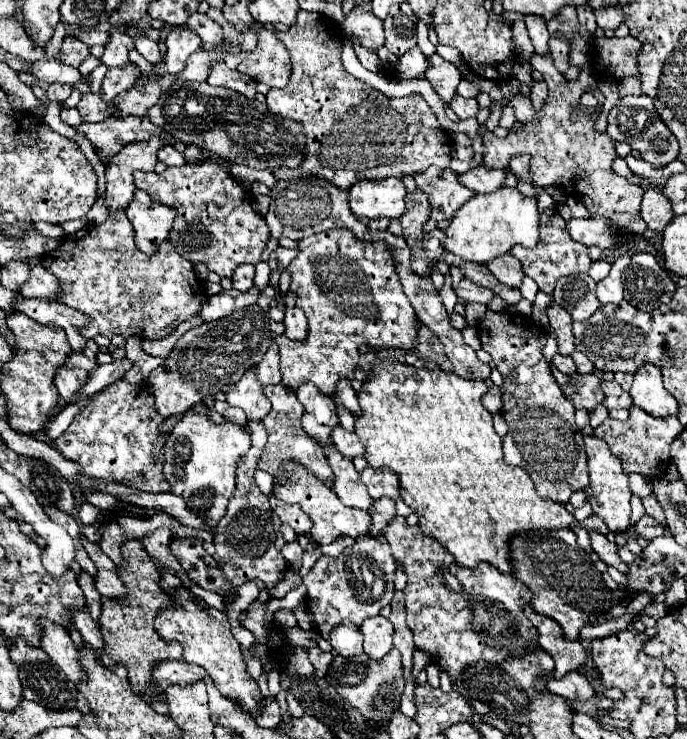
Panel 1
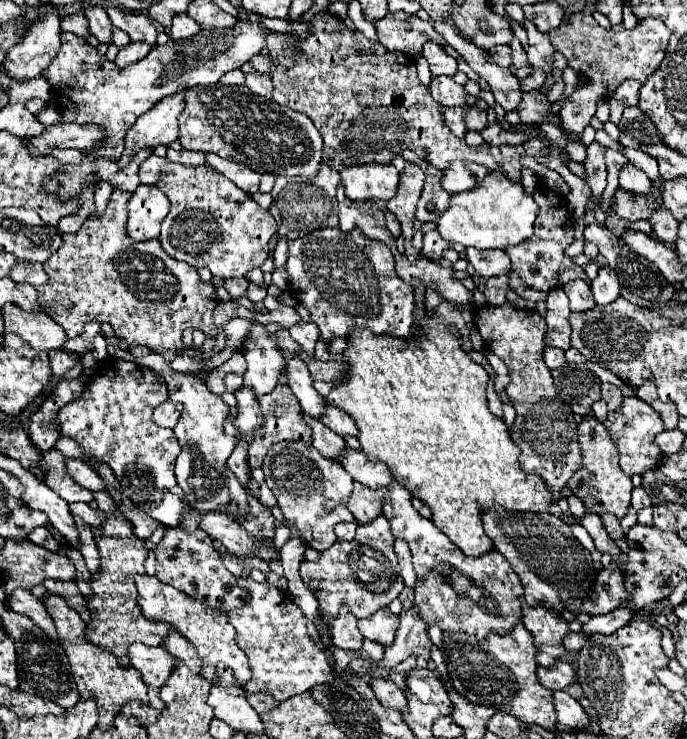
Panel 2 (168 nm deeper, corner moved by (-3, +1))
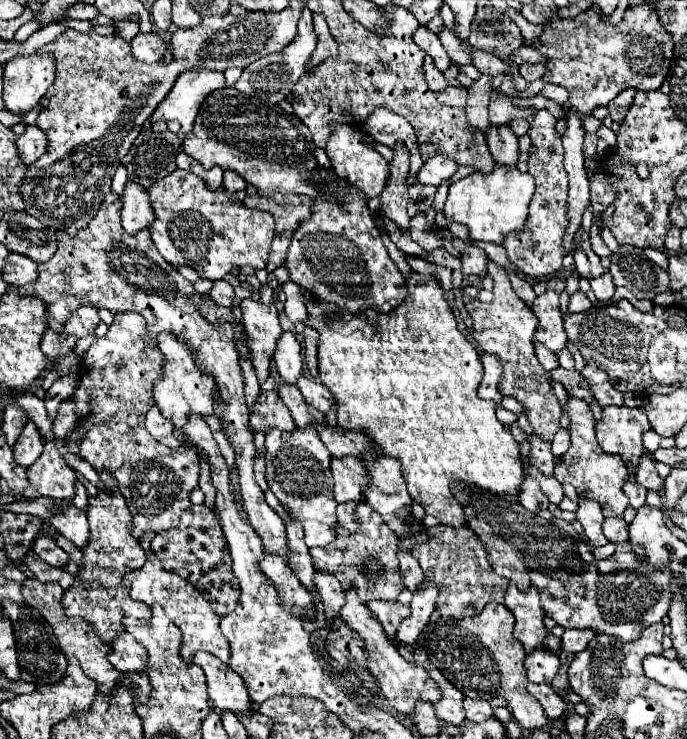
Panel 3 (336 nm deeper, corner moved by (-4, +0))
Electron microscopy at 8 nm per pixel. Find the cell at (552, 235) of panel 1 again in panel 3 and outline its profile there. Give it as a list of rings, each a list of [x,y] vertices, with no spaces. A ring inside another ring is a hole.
[[[541,109],[537,111],[529,135],[533,139],[533,145],[537,147],[537,153],[529,157],[529,173],[537,181],[535,195],[529,205],[529,219],[521,231],[509,233],[503,241],[503,247],[507,249],[509,261],[525,271],[531,277],[553,273],[563,263],[563,233],[567,229],[567,175],[563,169],[563,147],[561,137],[555,133],[555,117]]]

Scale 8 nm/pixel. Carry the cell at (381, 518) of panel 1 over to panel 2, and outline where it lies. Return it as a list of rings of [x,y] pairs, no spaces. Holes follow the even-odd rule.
[[[354,482],[354,490],[350,494],[350,500],[348,500],[348,508],[352,512],[352,516],[360,522],[360,524],[366,524],[370,520],[374,520],[380,512],[382,512],[382,496],[384,496],[386,488],[366,488],[364,484],[358,484]]]

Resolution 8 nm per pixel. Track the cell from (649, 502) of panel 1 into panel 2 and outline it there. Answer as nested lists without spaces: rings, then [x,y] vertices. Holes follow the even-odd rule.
[[[638,486],[638,488],[632,490],[632,506],[636,510],[642,510],[642,508],[652,506],[652,500],[650,500],[650,496],[646,496],[646,490],[642,486]]]

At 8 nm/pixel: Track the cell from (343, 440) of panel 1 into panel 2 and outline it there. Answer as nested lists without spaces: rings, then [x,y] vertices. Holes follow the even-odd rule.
[[[328,406],[322,416],[320,416],[320,422],[324,422],[330,430],[334,430],[336,434],[344,436],[344,434],[350,434],[350,436],[358,436],[358,428],[354,424],[354,420],[340,408],[336,406]]]

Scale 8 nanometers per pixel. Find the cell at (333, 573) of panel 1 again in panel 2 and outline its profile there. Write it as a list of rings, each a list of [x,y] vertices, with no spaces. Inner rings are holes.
[[[380,514],[372,522],[360,524],[354,540],[350,542],[338,540],[332,548],[320,552],[316,562],[308,562],[308,560],[302,562],[300,566],[302,580],[310,588],[320,588],[318,602],[320,608],[324,610],[324,620],[328,624],[336,620],[338,608],[342,604],[346,604],[356,618],[366,618],[400,596],[400,592],[404,590],[404,582],[400,576],[400,566],[392,550],[392,544],[394,544],[394,536],[390,532],[390,524],[386,516]],[[308,574],[312,574],[312,578],[308,578]]]

